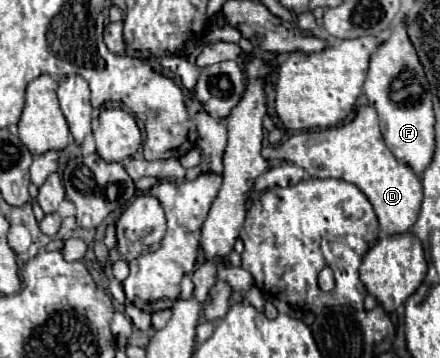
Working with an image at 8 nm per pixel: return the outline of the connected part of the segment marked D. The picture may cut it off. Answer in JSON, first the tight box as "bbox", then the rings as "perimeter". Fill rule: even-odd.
{"bbox":[276,106,422,234],"perimeter":[[[358,106],[356,116],[340,126],[330,126],[320,132],[304,132],[304,134],[294,134],[288,140],[284,140],[280,146],[276,146],[276,156],[282,160],[288,160],[300,168],[304,168],[312,178],[338,178],[356,184],[366,198],[370,200],[372,208],[378,219],[380,230],[384,234],[402,234],[412,228],[418,216],[418,208],[422,204],[422,180],[420,176],[404,162],[400,162],[390,148],[384,144],[384,138],[378,128],[378,116],[372,106]]]}

